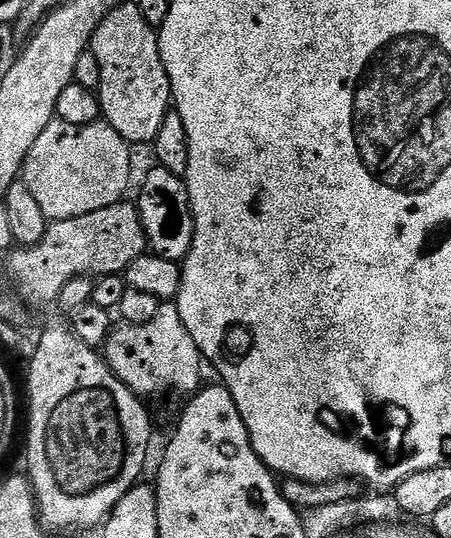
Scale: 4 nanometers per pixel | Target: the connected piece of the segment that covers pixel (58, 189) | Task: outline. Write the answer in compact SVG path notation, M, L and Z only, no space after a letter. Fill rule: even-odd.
M54 119L38 135L34 147L30 147L30 155L24 160L22 180L30 187L34 200L42 207L42 215L48 222L65 221L82 215L90 215L94 211L102 211L102 207L117 205L125 200L128 184L132 181L132 153L128 142L106 123L95 125L75 125Z

